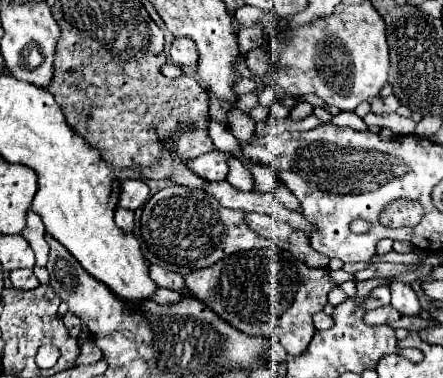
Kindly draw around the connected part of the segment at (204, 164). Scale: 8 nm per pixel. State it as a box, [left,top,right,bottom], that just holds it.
[188,151,230,181]

